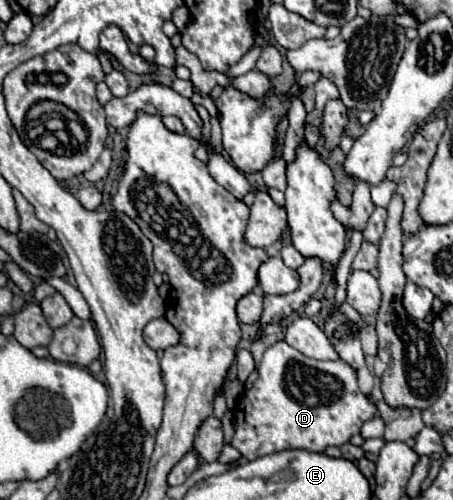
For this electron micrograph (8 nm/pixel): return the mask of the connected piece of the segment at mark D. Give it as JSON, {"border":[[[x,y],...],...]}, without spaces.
{"border":[[[284,340],[274,344],[264,352],[264,360],[260,364],[260,376],[254,388],[250,388],[242,404],[236,408],[236,432],[232,438],[232,446],[248,460],[256,460],[266,454],[282,452],[282,450],[310,450],[324,452],[328,446],[342,446],[354,434],[360,432],[362,424],[376,414],[376,406],[364,396],[356,382],[356,372],[344,360],[316,360],[308,358],[296,348],[288,346]]]}

